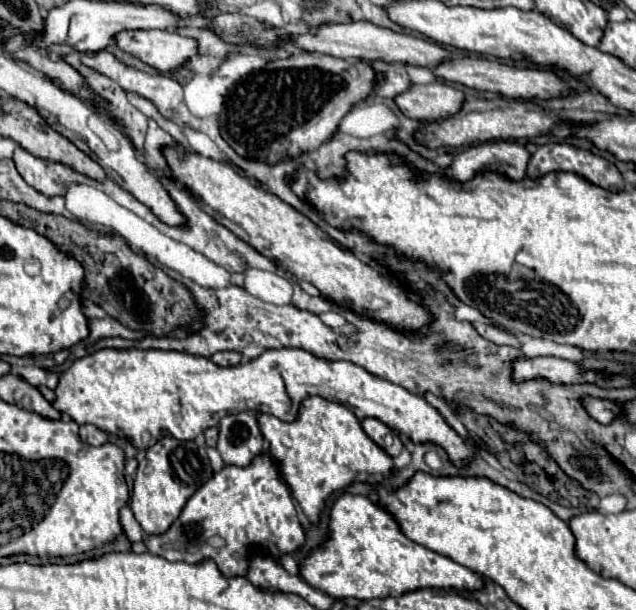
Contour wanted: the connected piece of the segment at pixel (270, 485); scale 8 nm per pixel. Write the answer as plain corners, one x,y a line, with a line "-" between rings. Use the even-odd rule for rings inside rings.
268,452
254,458
246,468
224,466
216,472
184,506
180,518
158,536
144,536
148,552
168,560
184,560
196,564
204,558
212,558
224,576
246,576
248,556
246,550
252,544
266,548
276,560
282,554
296,552
304,544
304,530
294,508
290,488
280,478
276,462
-
210,538
222,538
224,546
214,548
-
164,542
176,542
182,550
162,550

